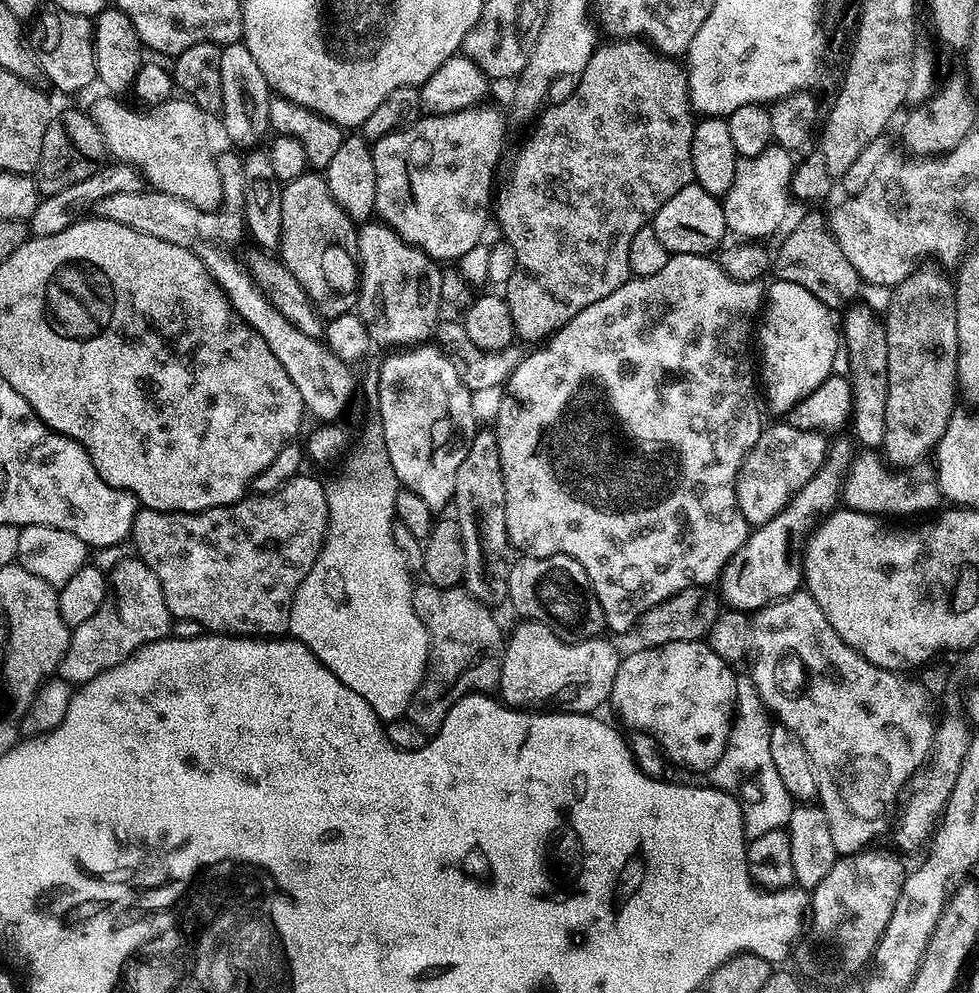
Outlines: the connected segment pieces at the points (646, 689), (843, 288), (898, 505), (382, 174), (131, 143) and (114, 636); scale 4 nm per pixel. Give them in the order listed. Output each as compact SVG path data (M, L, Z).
M698 640L637 649L621 659L611 707L616 707L629 729L653 736L671 763L707 773L722 758L732 729L737 681L733 669Z
M820 212L806 213L780 246L780 254L774 258L774 272L779 279L806 286L806 290L830 310L847 309L859 297L856 295L862 289L862 281L858 270L854 270L846 254L842 254L842 246L838 246L825 213L824 216Z
M872 450L861 451L853 459L848 475L844 477L842 489L843 503L848 503L845 505L851 511L868 512L872 516L912 516L915 512L928 512L931 508L941 507L940 490L931 479L911 480L908 477L911 475L900 470L889 470L885 466L885 461Z
M482 109L447 112L444 116L428 114L372 144L376 175L375 215L403 240L421 248L437 262L459 261L485 239L484 227L490 224L489 208L494 196L492 175L504 152L504 120L494 109Z
M104 94L90 108L90 115L98 130L102 130L109 153L121 164L133 164L155 191L190 202L190 206L203 212L217 211L224 202L222 178L208 141L205 112L187 98L173 98L160 105L158 114L143 116L120 100L123 99Z
M124 560L110 572L110 602L94 618L86 618L78 627L71 629L72 641L58 669L59 679L70 686L90 682L98 674L118 666L128 656L133 656L143 644L163 640L174 625L174 617L166 606L162 586L143 560Z

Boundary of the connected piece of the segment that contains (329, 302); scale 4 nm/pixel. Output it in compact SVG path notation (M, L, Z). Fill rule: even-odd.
M309 170L304 175L289 180L283 185L282 234L278 256L290 270L290 274L298 278L302 290L306 290L306 294L316 305L321 317L331 318L355 309L360 282L359 254L357 225L334 198L334 194L330 194L330 186L323 175Z

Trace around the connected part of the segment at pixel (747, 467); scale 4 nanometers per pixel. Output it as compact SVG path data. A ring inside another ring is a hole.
M780 422L773 428L765 427L758 442L746 454L740 472L736 476L736 497L749 526L770 522L785 506L814 478L828 452L829 441L815 432L803 432L787 422Z

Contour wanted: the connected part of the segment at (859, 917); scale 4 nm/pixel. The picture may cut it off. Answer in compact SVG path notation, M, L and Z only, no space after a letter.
M864 850L839 857L829 874L811 891L810 919L820 920L824 928L832 928L832 932L844 940L852 968L862 972L873 959L877 942L893 916L905 875L906 867L898 859Z

